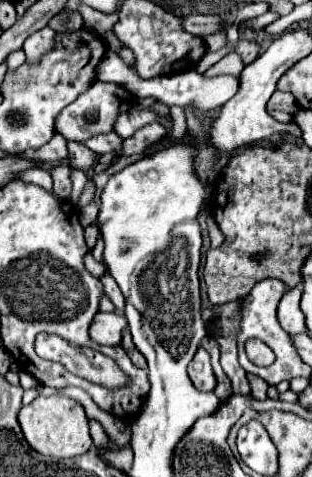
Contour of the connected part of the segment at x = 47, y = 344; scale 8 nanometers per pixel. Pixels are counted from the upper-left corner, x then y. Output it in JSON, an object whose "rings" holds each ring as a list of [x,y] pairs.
{"rings":[[[38,334],[36,352],[46,360],[58,360],[76,376],[82,376],[102,386],[126,386],[128,376],[116,366],[116,362],[98,350],[76,348],[68,340],[56,334]]]}

